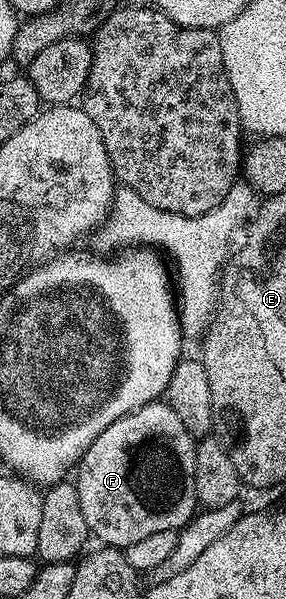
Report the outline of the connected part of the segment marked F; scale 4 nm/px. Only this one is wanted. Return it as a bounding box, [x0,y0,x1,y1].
[75,402,199,550]

